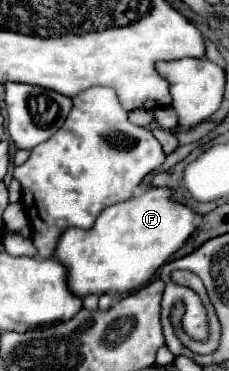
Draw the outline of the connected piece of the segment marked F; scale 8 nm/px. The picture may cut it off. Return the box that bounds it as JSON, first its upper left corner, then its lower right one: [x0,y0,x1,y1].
[53,189,199,299]

